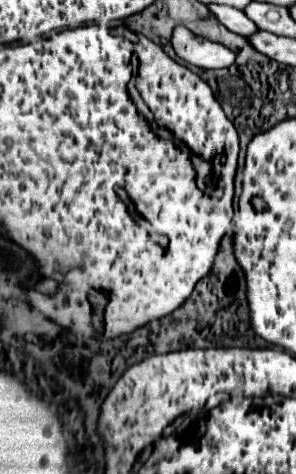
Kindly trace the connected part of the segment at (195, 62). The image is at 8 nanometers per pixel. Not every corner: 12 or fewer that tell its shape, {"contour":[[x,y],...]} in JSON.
{"contour":[[184,26],[172,48],[186,64],[210,70],[234,64],[234,54]]}

